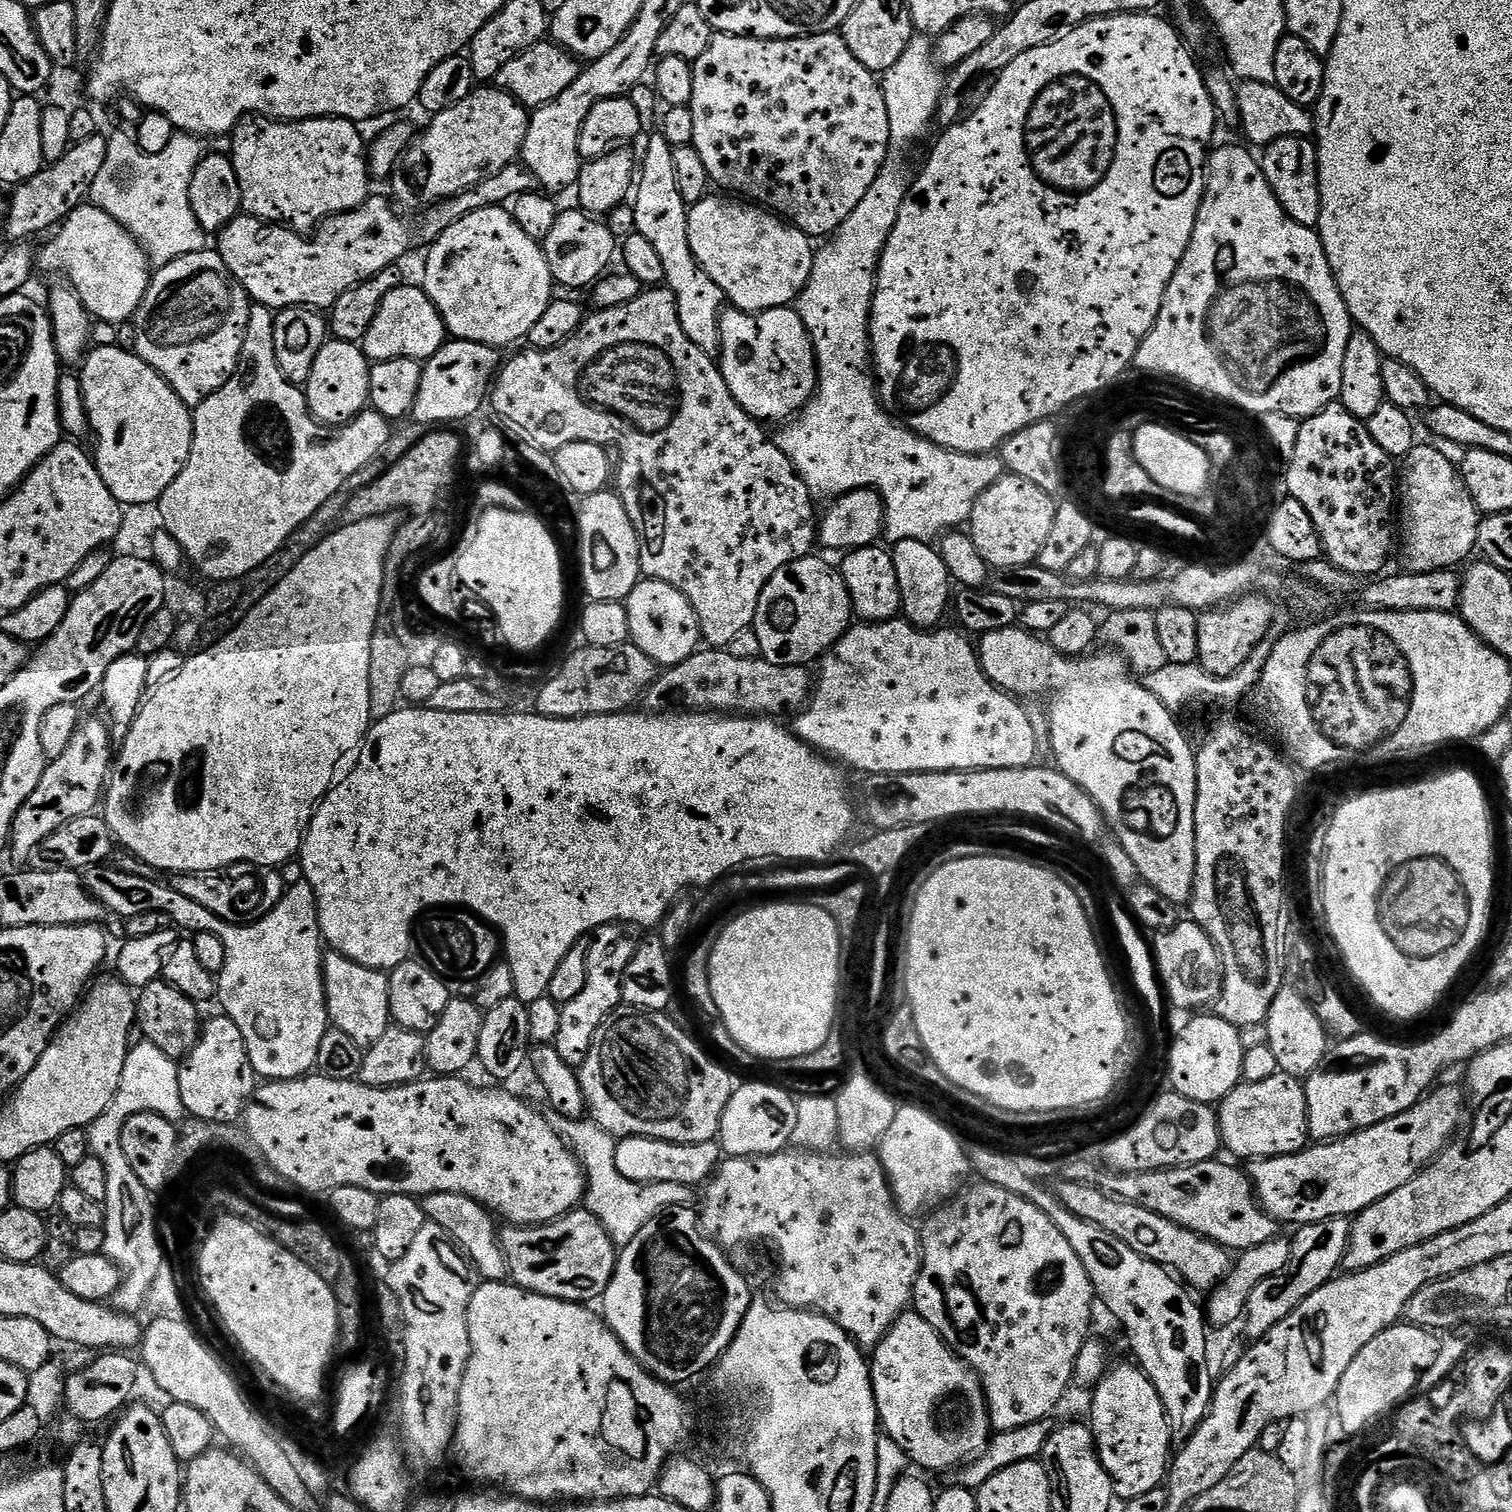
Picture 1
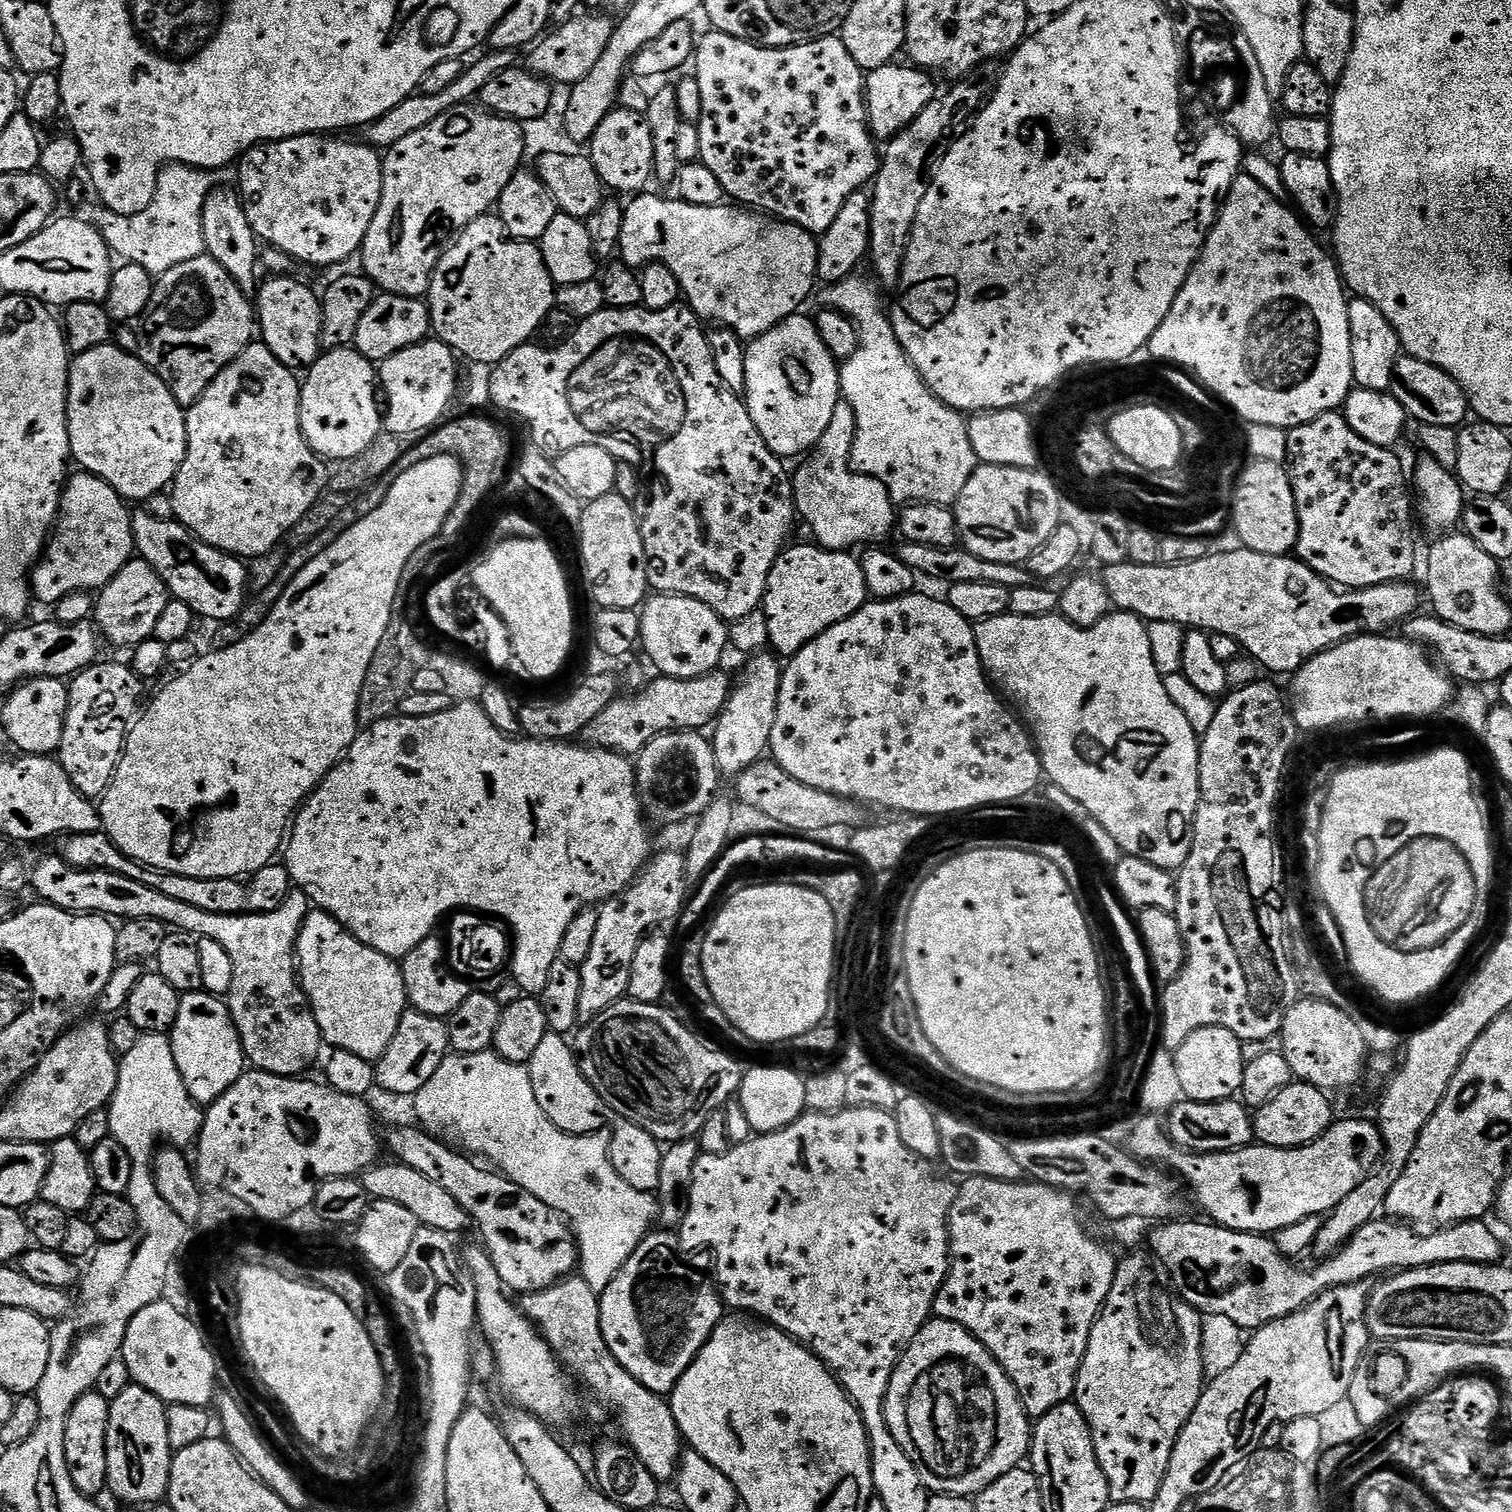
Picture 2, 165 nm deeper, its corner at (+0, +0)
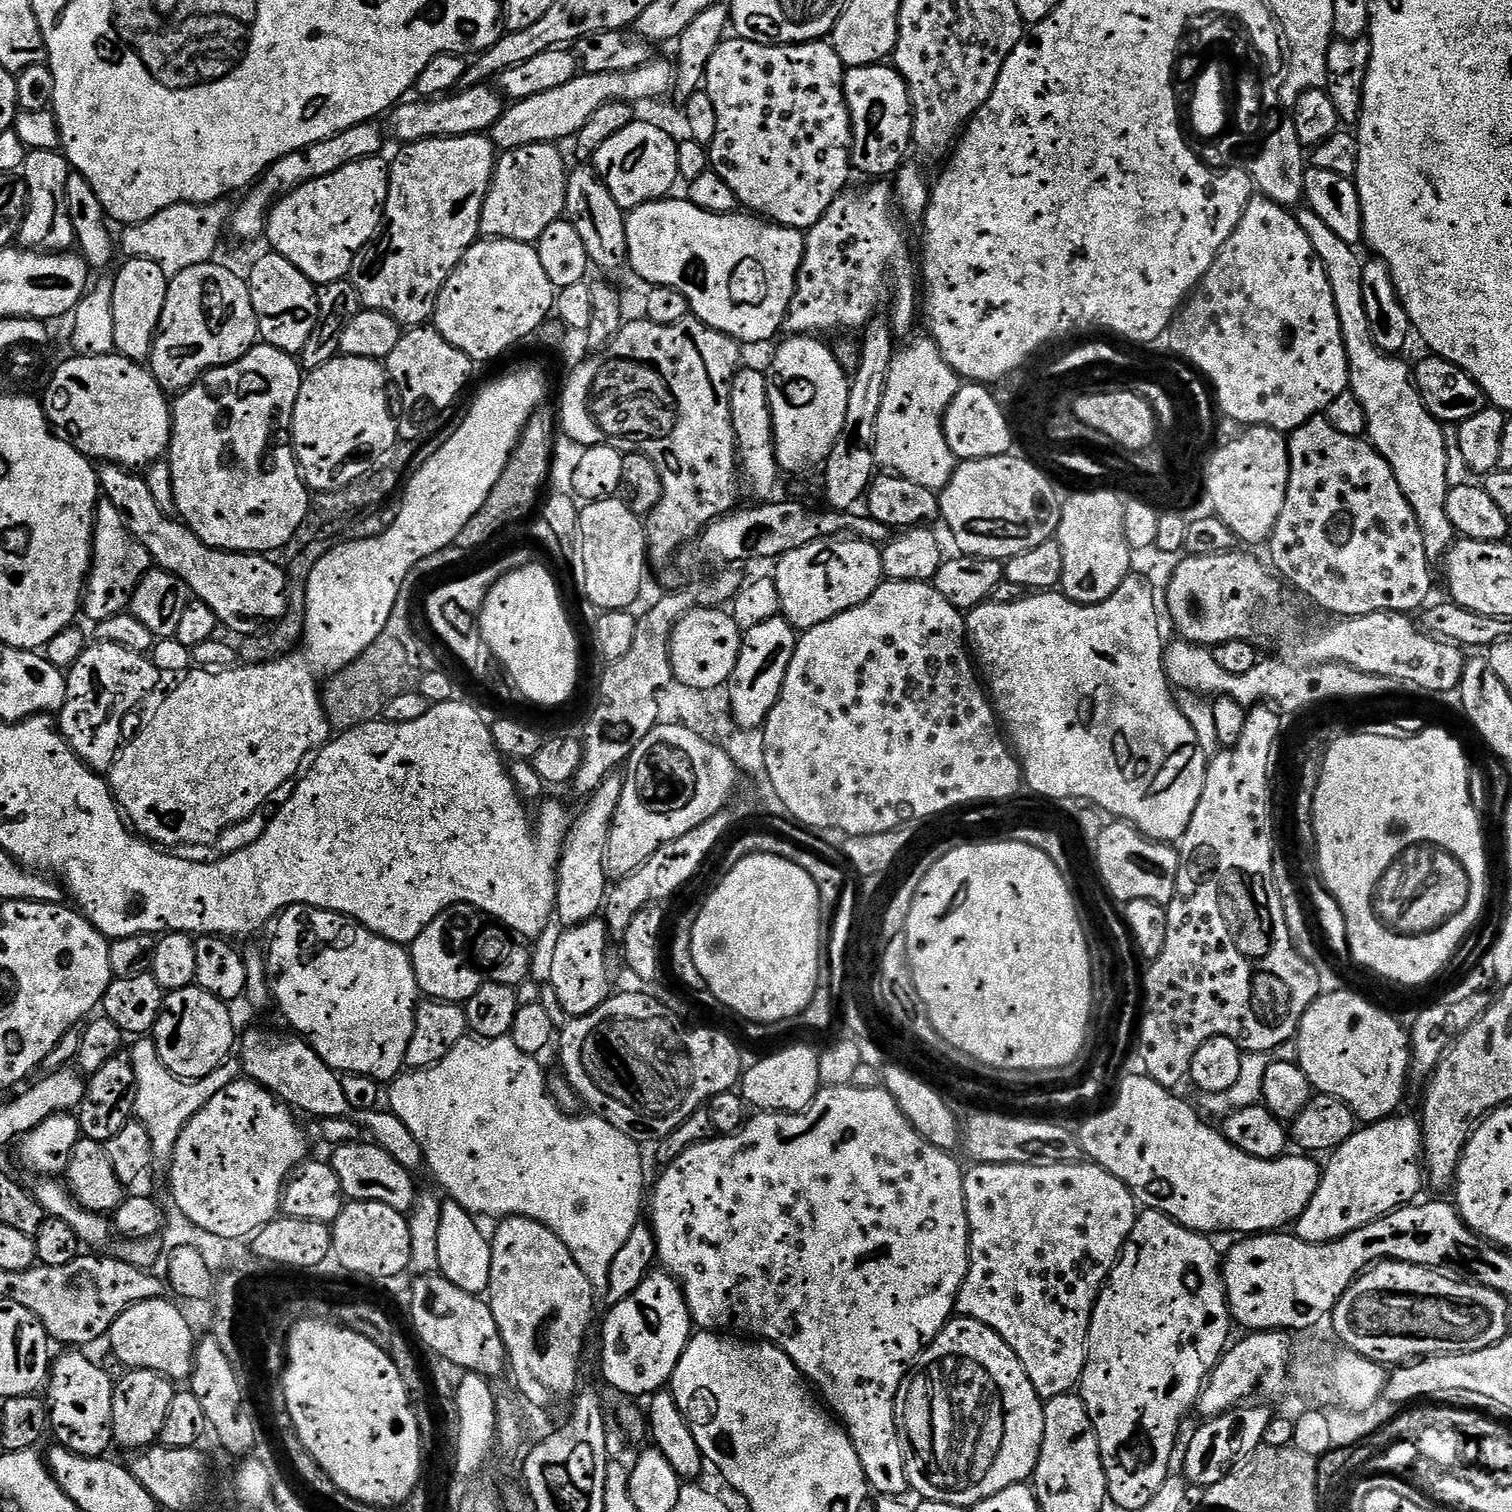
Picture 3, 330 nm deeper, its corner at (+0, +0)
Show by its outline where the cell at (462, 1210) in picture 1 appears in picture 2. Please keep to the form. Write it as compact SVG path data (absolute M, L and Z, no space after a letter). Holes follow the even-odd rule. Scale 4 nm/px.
M377 1162L362 1174L362 1183L372 1200L398 1202L398 1206L406 1206L410 1214L414 1214L417 1225L433 1228L439 1232L459 1234L470 1228L468 1212L454 1202L454 1198L438 1182L430 1182L426 1174L418 1174L418 1170L410 1170L410 1166L399 1162Z

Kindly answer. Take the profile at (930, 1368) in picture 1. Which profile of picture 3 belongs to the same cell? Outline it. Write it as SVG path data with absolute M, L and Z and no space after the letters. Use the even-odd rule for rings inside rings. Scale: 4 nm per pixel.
M957 1315L948 1321L946 1327L940 1331L933 1344L925 1348L924 1353L916 1359L916 1363L903 1386L898 1390L896 1399L896 1422L900 1425L900 1438L904 1441L904 1457L906 1458L906 1474L911 1491L917 1492L917 1497L934 1502L950 1502L954 1506L971 1509L973 1504L990 1498L990 1494L998 1494L998 1490L1006 1490L1006 1486L1023 1484L1033 1479L1038 1454L1042 1450L1042 1434L1044 1433L1045 1401L1034 1390L1034 1382L1026 1374L1022 1362L1018 1362L1018 1354L1006 1346L1006 1342L990 1326L969 1316Z

